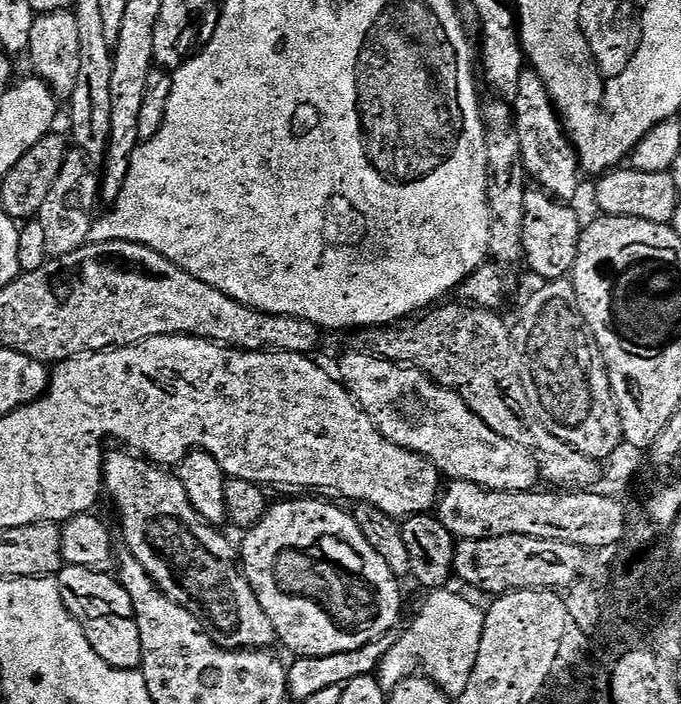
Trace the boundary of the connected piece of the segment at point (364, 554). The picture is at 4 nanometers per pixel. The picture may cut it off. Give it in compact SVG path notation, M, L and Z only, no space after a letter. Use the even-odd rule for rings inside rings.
M284 500L281 504L273 503L264 517L247 529L243 533L244 545L239 545L238 559L242 565L244 577L250 582L254 594L258 594L258 602L262 602L262 610L266 610L266 618L274 622L277 641L285 644L290 651L296 652L297 657L315 656L317 658L327 658L330 656L342 656L345 654L356 654L359 648L364 648L367 644L372 644L375 640L380 640L396 623L400 620L400 584L401 581L386 566L386 561L378 555L378 550L366 542L366 534L356 524L355 515L343 512L340 508L335 508L332 504L323 504L320 500Z

